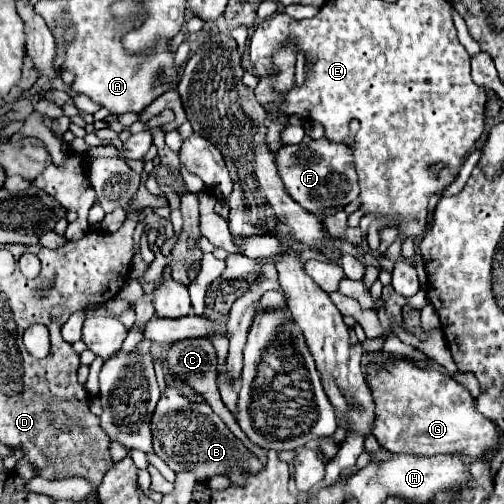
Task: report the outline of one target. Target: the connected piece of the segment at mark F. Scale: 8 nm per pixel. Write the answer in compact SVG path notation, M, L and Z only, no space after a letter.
M317 139L299 145L285 145L277 153L277 169L291 197L319 219L341 211L359 195L359 179L353 167L353 155L349 155L349 149L343 143Z

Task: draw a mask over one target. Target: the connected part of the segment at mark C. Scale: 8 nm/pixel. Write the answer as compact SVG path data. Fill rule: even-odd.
M181 339L181 341L175 341L169 347L169 361L167 361L167 365L169 365L169 369L175 373L175 377L179 381L185 381L187 385L191 385L211 405L211 409L225 421L225 425L233 433L241 431L241 427L237 425L235 417L229 413L229 409L223 405L223 401L219 397L217 383L215 383L215 377L217 377L217 355L215 355L215 349L213 349L209 339Z

